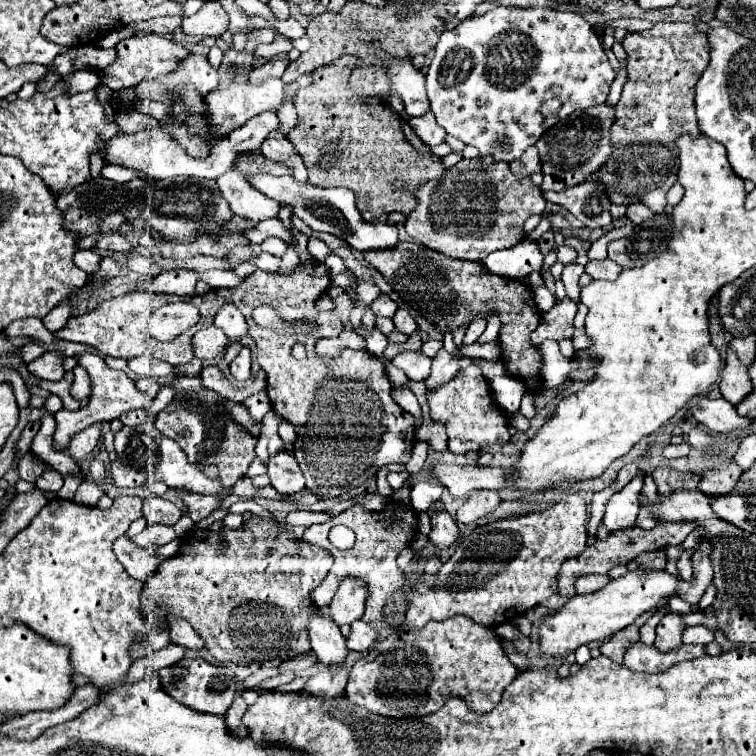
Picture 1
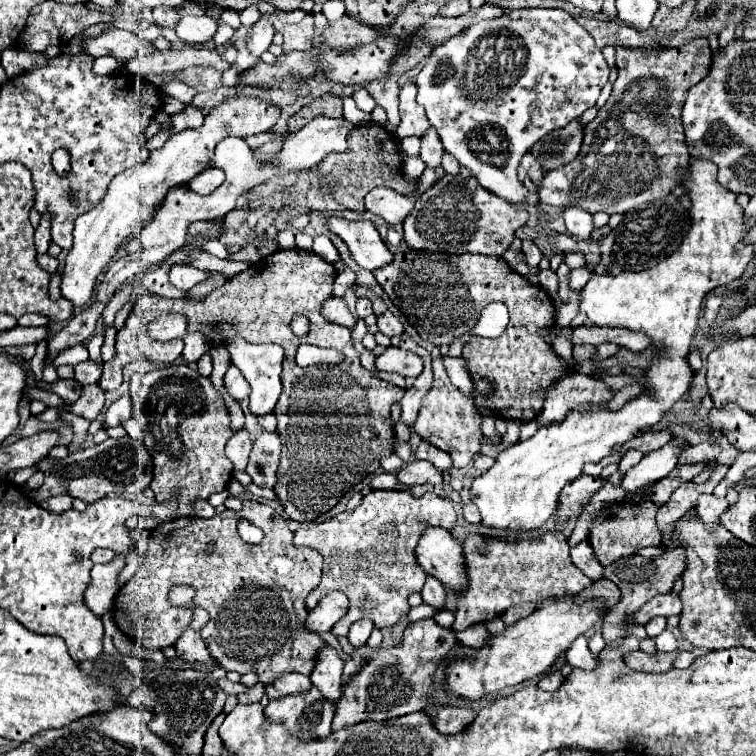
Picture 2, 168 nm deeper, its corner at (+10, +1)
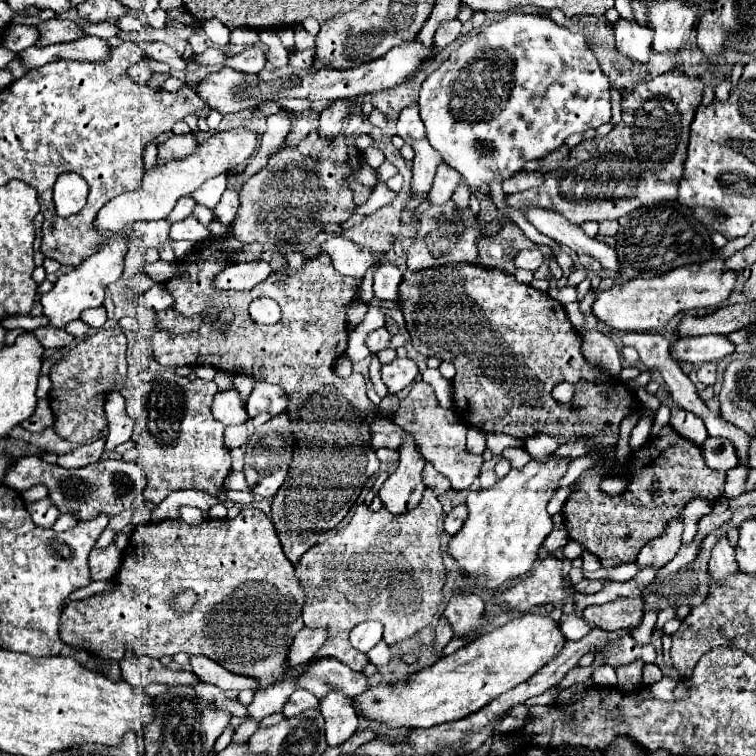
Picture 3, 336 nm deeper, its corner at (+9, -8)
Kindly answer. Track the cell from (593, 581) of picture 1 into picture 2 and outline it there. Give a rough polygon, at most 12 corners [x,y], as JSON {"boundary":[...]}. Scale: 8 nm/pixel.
{"boundary":[[608,580],[574,596],[576,602],[600,598],[614,608],[620,602],[620,588]]}

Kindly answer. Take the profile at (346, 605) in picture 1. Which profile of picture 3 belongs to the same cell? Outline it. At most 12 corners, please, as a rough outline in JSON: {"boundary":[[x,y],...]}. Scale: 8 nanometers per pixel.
{"boundary":[[303,627],[289,651],[289,665],[303,665],[325,645],[325,629]]}

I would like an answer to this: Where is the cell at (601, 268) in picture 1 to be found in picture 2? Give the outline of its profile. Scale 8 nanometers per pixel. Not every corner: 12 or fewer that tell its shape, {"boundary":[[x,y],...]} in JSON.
{"boundary":[[570,270],[568,284],[572,290],[582,290],[592,270]]}

